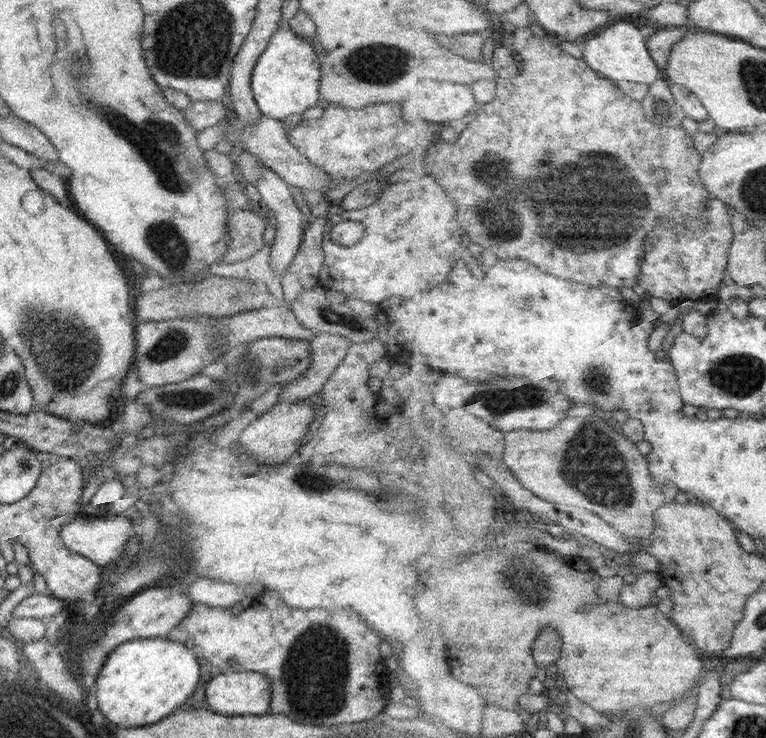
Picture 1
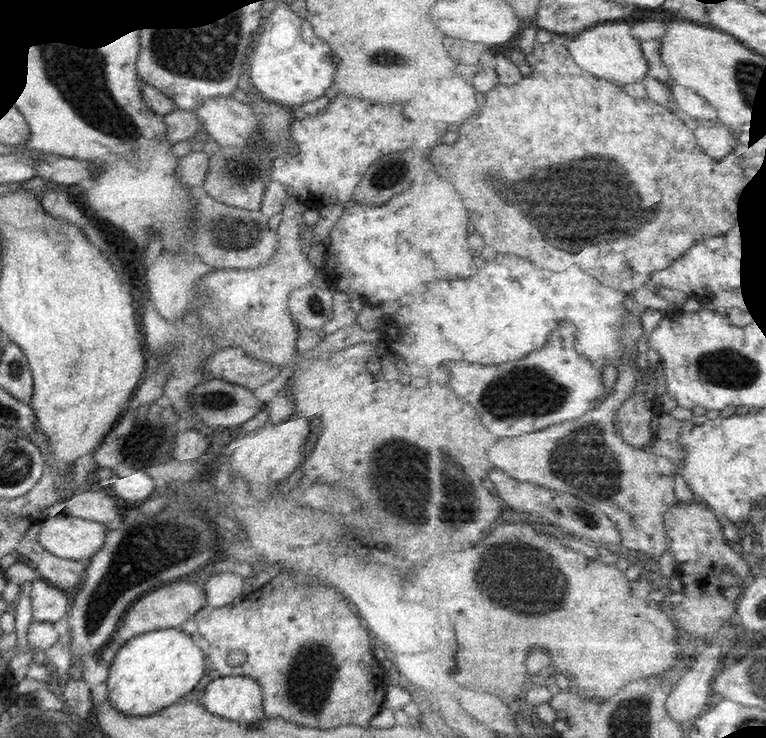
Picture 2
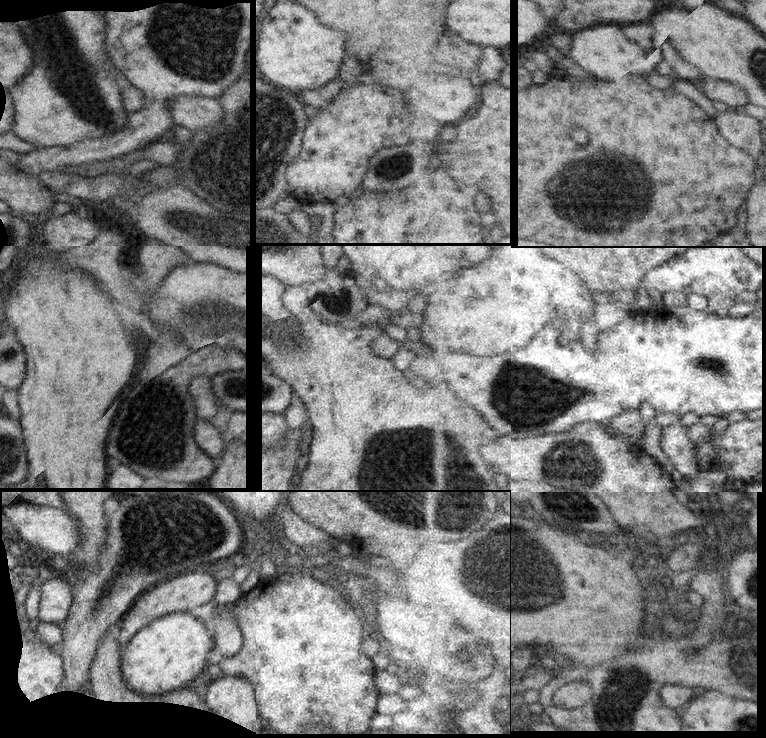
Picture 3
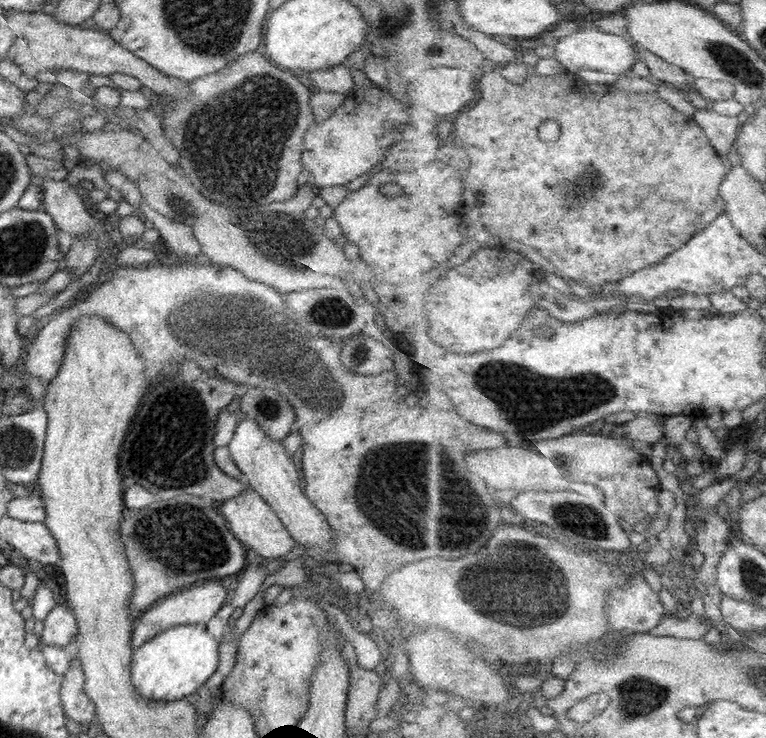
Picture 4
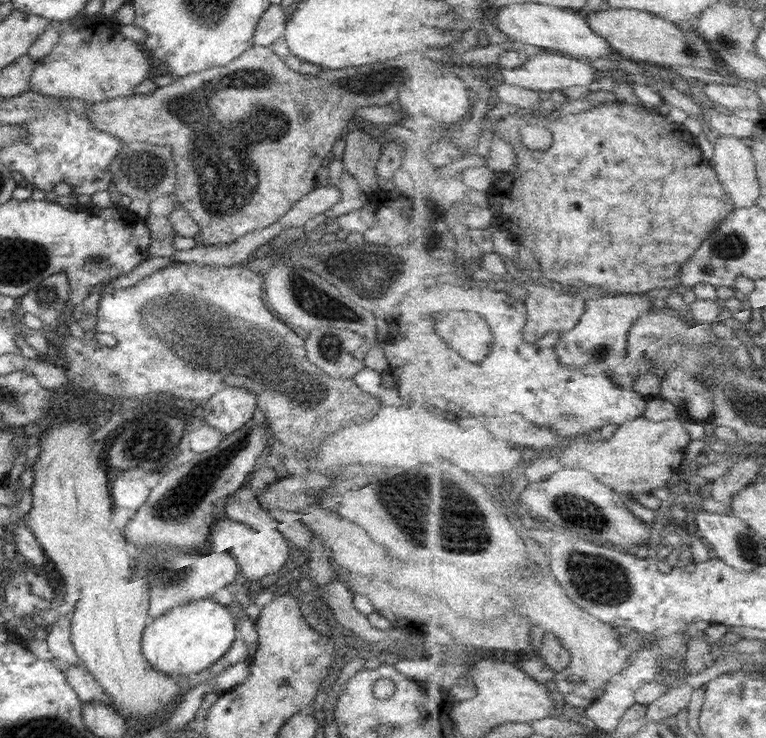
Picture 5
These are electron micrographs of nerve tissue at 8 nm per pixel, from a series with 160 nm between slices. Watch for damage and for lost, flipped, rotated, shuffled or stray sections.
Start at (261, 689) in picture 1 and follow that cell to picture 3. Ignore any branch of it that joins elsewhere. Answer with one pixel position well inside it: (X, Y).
(233, 699)

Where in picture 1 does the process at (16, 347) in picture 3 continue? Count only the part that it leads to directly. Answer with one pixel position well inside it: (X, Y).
(4, 388)

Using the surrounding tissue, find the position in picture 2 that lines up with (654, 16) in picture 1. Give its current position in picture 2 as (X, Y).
(656, 17)

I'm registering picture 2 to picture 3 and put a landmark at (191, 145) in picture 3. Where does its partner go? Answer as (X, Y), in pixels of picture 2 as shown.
(196, 141)

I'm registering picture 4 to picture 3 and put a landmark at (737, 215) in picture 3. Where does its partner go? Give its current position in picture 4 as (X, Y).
(716, 215)

